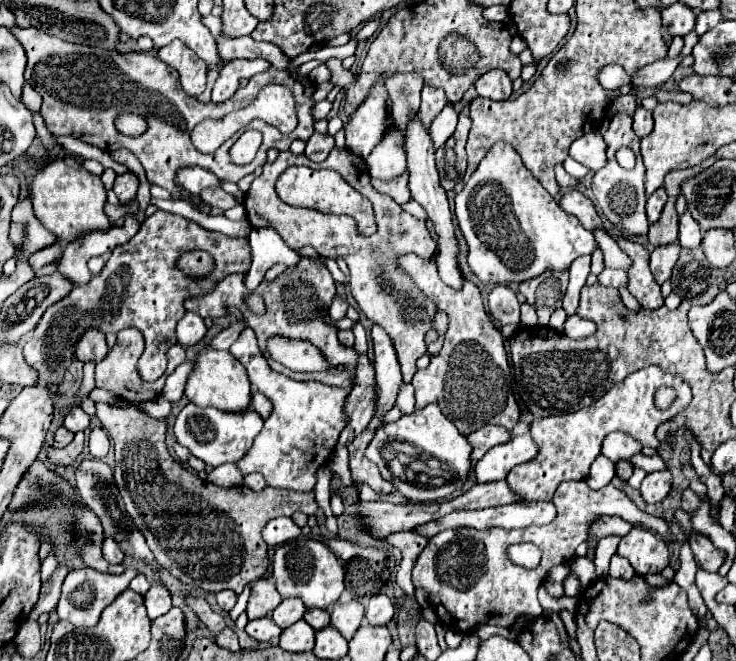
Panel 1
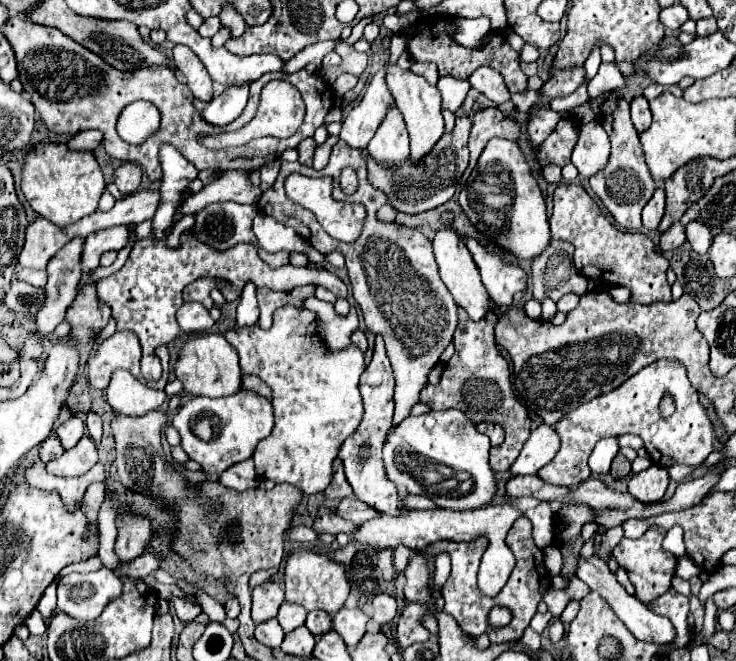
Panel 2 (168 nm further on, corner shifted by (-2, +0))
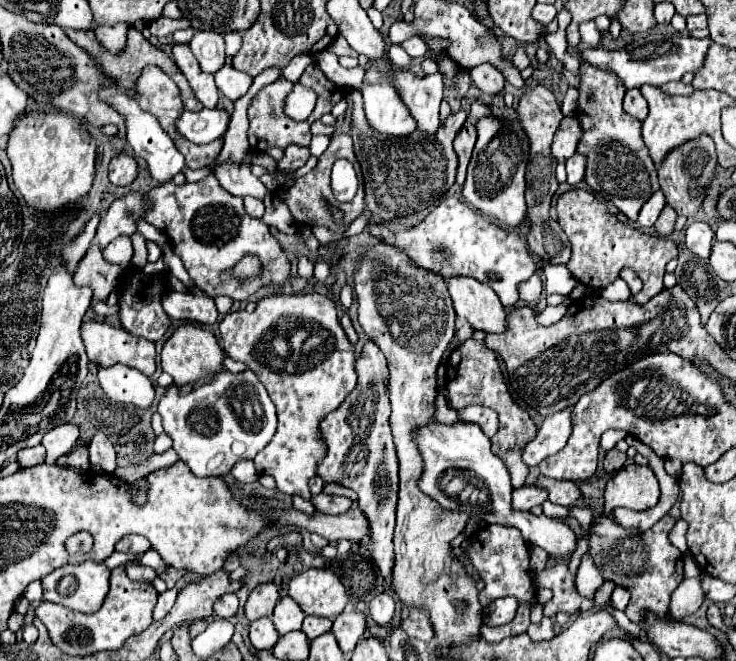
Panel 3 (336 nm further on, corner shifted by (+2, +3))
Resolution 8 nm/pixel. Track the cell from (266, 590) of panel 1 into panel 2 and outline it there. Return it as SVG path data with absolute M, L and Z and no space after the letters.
M265 582L253 590L253 608L251 618L255 624L271 620L277 616L277 610L283 602L283 588L275 582Z

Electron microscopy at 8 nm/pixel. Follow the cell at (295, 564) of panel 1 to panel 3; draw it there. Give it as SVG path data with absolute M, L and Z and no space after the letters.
M309 569L293 577L289 583L293 597L305 615L335 619L347 605L347 593L339 577L329 569Z

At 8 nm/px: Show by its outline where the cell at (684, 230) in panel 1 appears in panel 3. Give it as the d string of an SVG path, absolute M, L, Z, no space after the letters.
M695 221L687 227L687 247L701 259L707 259L711 253L711 245L715 239L715 231L701 221Z

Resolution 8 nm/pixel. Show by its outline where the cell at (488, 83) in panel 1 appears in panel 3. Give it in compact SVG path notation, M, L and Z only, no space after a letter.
M483 63L479 67L475 67L471 73L471 81L483 91L483 93L489 93L489 95L497 95L503 91L505 87L505 77L503 73L499 73L499 69L491 63Z

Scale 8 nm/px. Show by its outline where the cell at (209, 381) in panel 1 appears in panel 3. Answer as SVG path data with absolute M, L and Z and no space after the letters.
M191 323L179 325L173 331L173 335L165 341L163 351L161 351L161 367L165 373L169 373L173 377L175 385L179 385L179 387L185 383L195 383L199 379L207 379L209 375L221 371L223 359L225 359L225 353L219 347L215 335L207 329L195 327Z

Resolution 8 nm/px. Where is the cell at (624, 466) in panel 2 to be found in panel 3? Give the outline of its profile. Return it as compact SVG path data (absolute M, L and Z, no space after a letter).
M611 449L605 453L605 459L603 459L603 467L607 473L613 473L613 471L619 471L627 461L627 455L617 451L617 449Z

